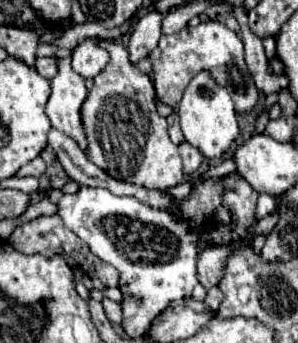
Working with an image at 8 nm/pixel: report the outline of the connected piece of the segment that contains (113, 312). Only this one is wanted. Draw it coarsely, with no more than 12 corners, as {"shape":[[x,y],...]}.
{"shape":[[103,298],[105,314],[111,324],[123,324],[123,310],[117,302]]}

